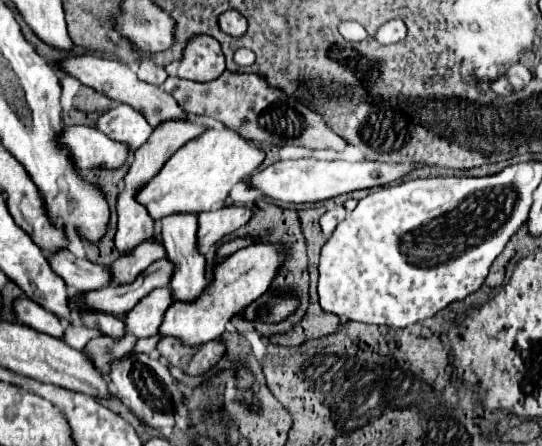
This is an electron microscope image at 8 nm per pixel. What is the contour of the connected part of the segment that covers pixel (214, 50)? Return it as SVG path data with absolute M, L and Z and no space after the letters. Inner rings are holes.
M210 36L192 38L184 50L182 60L172 62L166 66L168 76L178 76L196 82L216 80L226 70L224 54L220 44L214 42Z

